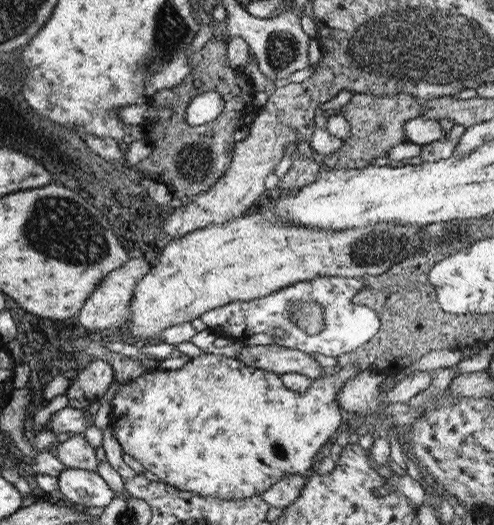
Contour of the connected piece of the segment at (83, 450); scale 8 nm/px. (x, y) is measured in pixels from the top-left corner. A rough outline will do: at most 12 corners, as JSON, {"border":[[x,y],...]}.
{"border":[[83,433],[59,442],[53,457],[70,469],[97,471]]}

